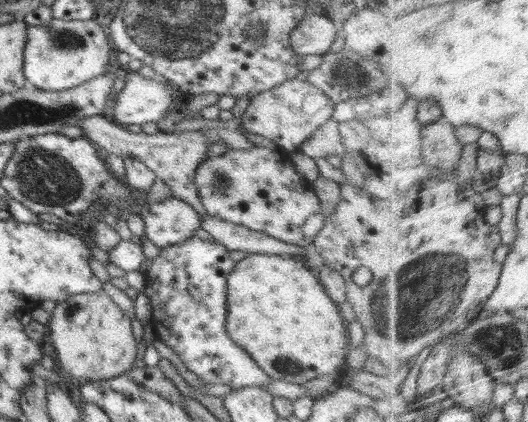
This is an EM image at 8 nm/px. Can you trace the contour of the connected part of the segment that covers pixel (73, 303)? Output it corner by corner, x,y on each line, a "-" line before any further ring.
103,289
71,295
65,301
56,305
55,310
51,312
50,321
46,324
46,338
51,338
50,342
55,346
57,360
59,360
59,370
77,378
81,385
87,381
109,380
132,370
136,362
138,343
133,337
130,318
122,313
121,307
117,306

